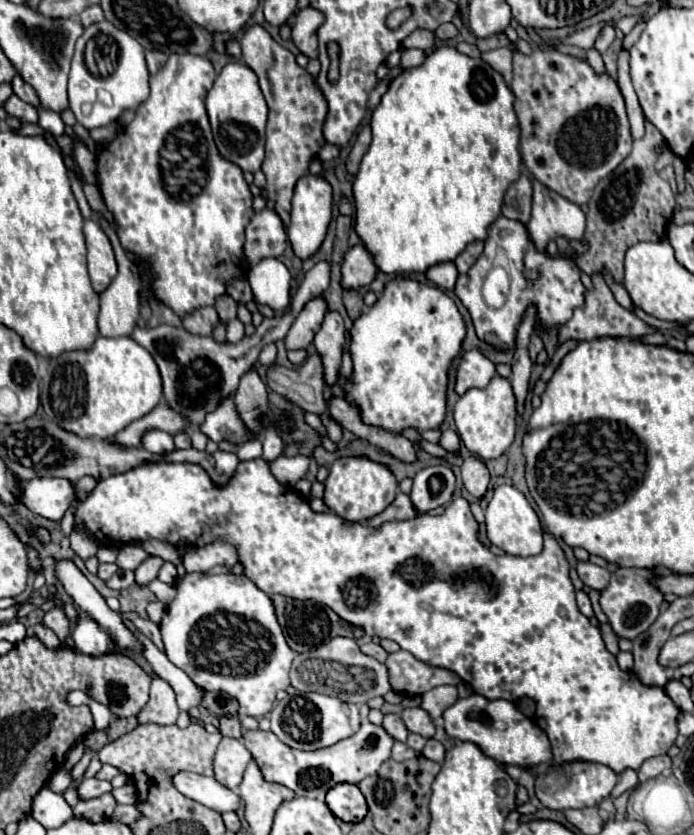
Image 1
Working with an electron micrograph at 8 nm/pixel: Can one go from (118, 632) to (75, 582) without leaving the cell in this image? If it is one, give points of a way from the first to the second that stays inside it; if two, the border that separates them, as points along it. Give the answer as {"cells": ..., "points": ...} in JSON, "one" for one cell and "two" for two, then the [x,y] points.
{"cells":"one","points":[[96,607]]}

